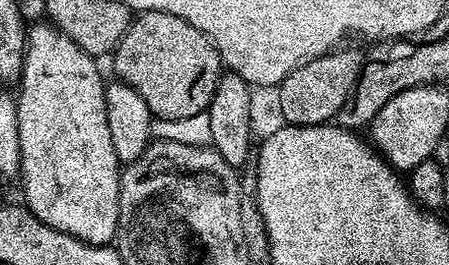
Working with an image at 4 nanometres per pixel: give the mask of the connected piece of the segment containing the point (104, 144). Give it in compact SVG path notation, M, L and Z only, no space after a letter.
M42 21L30 28L27 33L27 52L23 58L23 69L17 80L17 125L19 126L19 140L21 141L21 161L19 162L19 175L23 179L23 195L25 205L45 225L57 229L61 233L69 233L89 245L102 247L110 244L115 238L117 229L117 213L119 212L119 173L121 164L117 157L117 149L113 149L113 137L109 137L109 117L105 113L105 78L99 72L96 56L85 53L81 45L69 41L50 22Z

